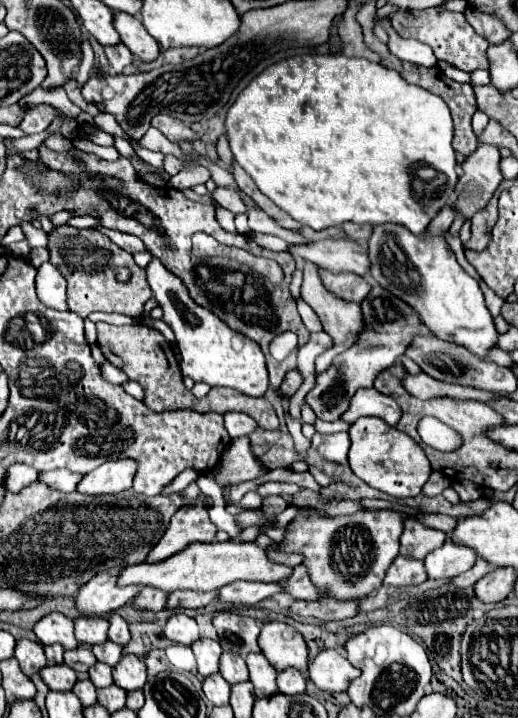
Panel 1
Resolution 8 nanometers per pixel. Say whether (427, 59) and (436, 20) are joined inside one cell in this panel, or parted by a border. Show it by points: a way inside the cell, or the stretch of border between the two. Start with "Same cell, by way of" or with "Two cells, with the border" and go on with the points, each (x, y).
Two cells, with the border (388, 21), (402, 38), (416, 39), (421, 43), (425, 43), (425, 45), (429, 45), (438, 60)

